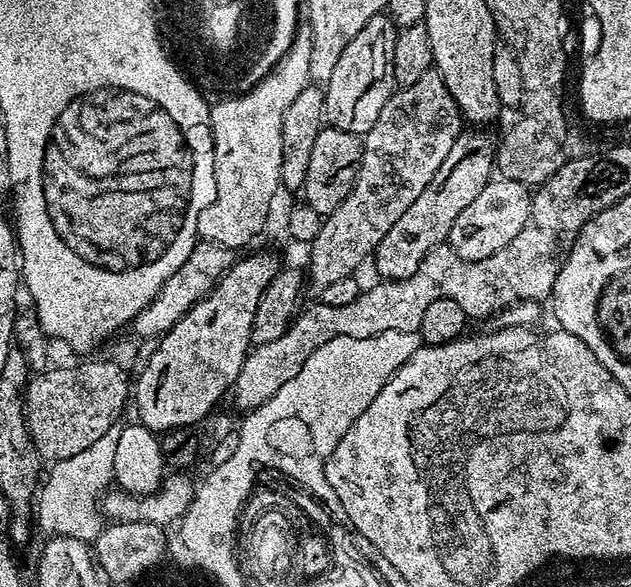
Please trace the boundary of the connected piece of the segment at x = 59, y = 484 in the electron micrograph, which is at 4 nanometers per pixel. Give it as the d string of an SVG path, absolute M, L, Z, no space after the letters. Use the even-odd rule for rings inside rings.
M112 424L106 434L93 442L82 453L51 465L52 477L42 484L42 495L38 500L38 516L56 524L55 531L61 536L73 536L79 540L95 541L96 536L106 527L101 504L106 493L113 487L114 446L118 446L118 434L124 424ZM44 492L44 497L43 496ZM41 499L41 500L40 500Z

